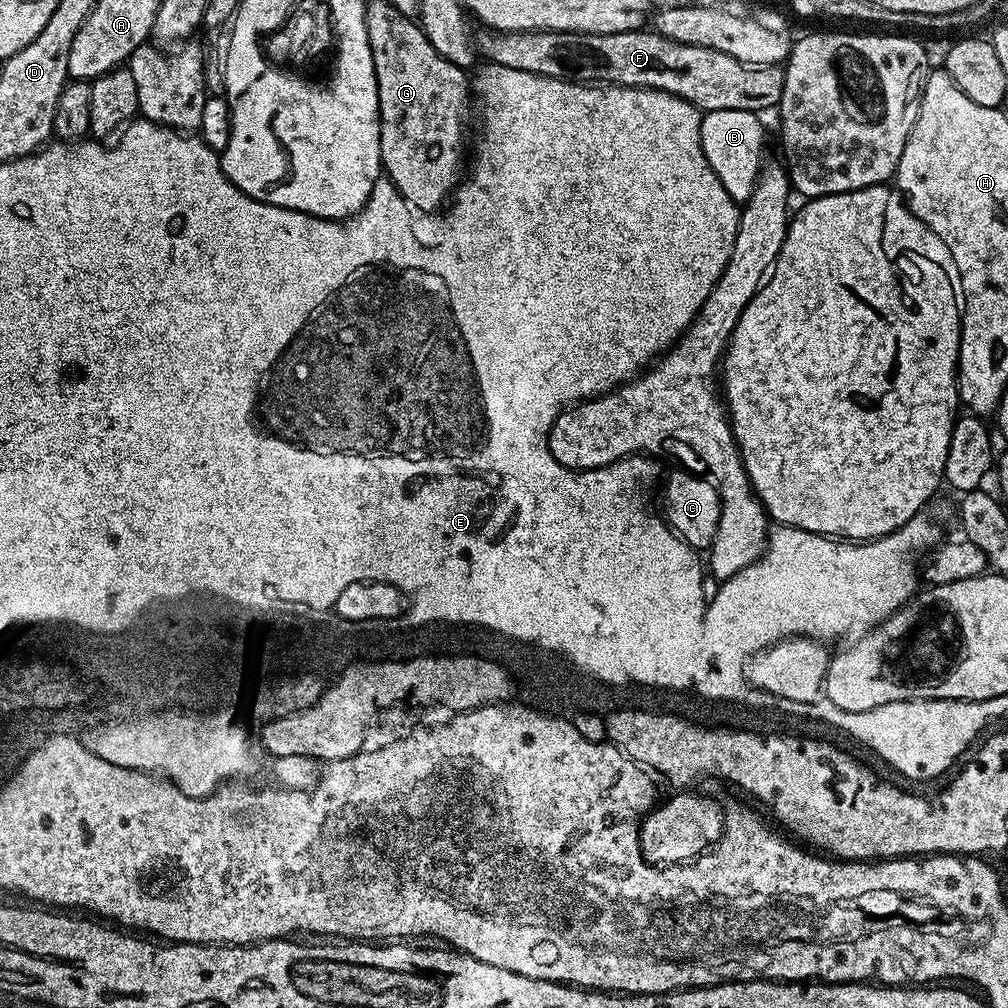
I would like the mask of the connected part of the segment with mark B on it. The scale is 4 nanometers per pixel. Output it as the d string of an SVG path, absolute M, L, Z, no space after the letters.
M714 110L703 113L700 117L700 145L704 151L704 157L708 165L718 174L718 182L726 186L726 194L737 202L743 202L750 198L750 194L756 185L756 179L760 173L764 152L764 128L760 125L761 117L754 112L746 110Z

